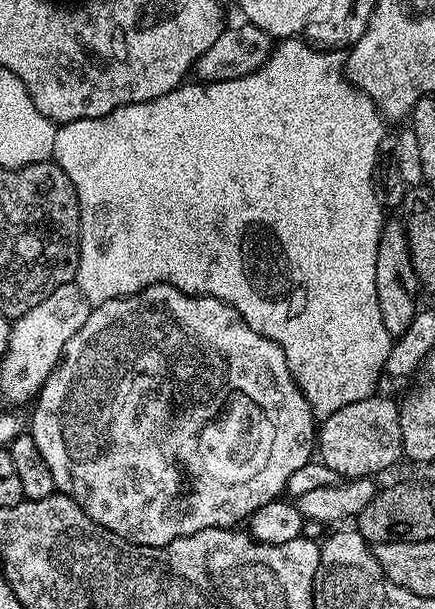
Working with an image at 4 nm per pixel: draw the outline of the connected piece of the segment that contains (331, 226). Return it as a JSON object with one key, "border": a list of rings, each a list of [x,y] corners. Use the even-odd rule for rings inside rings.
{"border":[[[295,37],[283,39],[273,49],[272,55],[264,61],[264,66],[255,70],[250,76],[242,76],[225,82],[195,84],[196,86],[181,84],[175,90],[166,92],[166,96],[158,96],[154,100],[146,100],[145,102],[135,102],[129,106],[120,106],[114,112],[110,112],[101,118],[65,122],[57,129],[54,136],[52,158],[56,165],[62,168],[62,172],[66,172],[66,176],[70,176],[78,196],[78,204],[80,205],[80,259],[78,260],[74,284],[82,292],[82,296],[86,296],[86,300],[92,306],[100,306],[111,298],[125,298],[131,294],[137,294],[138,291],[144,290],[147,286],[152,286],[156,282],[165,282],[187,294],[198,294],[206,298],[222,300],[227,306],[234,307],[238,312],[238,316],[242,316],[242,320],[246,320],[246,324],[250,324],[250,328],[254,328],[254,332],[266,336],[269,343],[278,348],[279,353],[286,356],[286,364],[290,368],[302,396],[306,396],[313,415],[317,419],[323,420],[334,412],[338,412],[338,408],[342,408],[351,402],[366,400],[377,393],[376,381],[382,378],[386,356],[390,352],[394,341],[392,334],[386,332],[386,324],[382,324],[382,312],[378,309],[378,290],[374,284],[374,268],[378,264],[378,240],[386,221],[386,211],[380,205],[378,196],[374,192],[372,175],[376,173],[376,160],[380,157],[382,149],[380,141],[384,138],[386,122],[373,102],[361,90],[356,89],[355,85],[346,77],[345,71],[342,69],[342,54],[339,54],[336,50],[332,50],[327,54],[324,50],[315,50],[314,47],[298,41],[300,40]]]}

